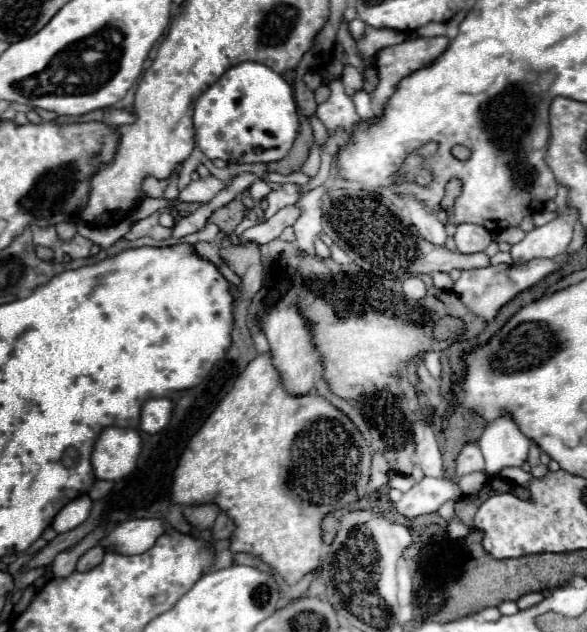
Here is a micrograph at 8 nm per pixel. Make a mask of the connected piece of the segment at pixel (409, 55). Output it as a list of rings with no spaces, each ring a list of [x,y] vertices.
[[[419,37],[413,41],[405,41],[401,45],[385,47],[377,53],[377,73],[379,85],[373,91],[375,109],[381,111],[385,101],[395,91],[397,83],[409,73],[429,65],[435,57],[439,57],[449,45],[447,37]]]

